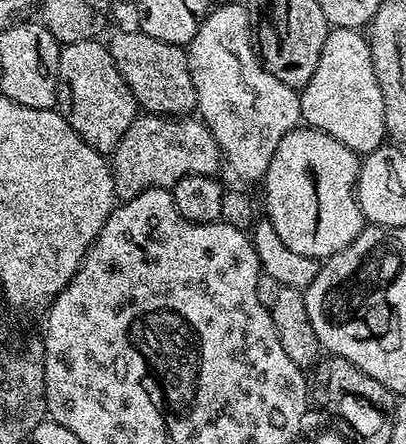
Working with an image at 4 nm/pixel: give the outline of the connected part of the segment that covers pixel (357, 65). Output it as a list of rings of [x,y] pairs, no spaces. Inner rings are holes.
[[[330,28],[315,75],[311,75],[299,96],[302,122],[339,139],[353,153],[373,153],[386,140],[383,95],[375,79],[368,40],[357,29]]]

